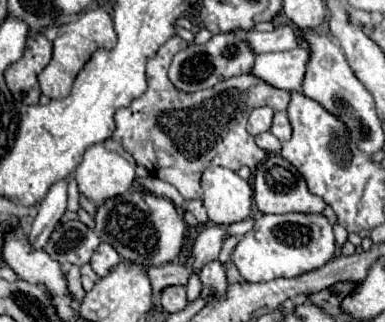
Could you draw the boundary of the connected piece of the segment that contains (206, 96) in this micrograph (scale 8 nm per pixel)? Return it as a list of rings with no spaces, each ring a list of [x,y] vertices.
[[[175,35],[147,63],[147,91],[133,99],[129,107],[115,111],[115,131],[111,137],[135,157],[137,165],[143,165],[151,175],[177,187],[185,199],[203,199],[199,177],[207,167],[221,165],[239,171],[247,165],[253,171],[257,163],[267,157],[248,133],[247,117],[255,107],[287,109],[291,93],[275,89],[253,75],[231,77],[197,93],[179,91],[169,81],[167,69],[173,55],[183,47],[187,47],[187,43]]]

